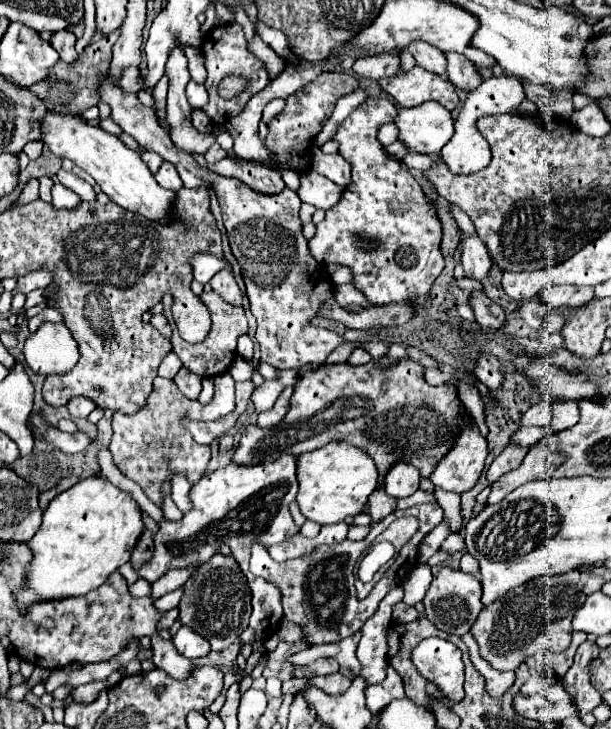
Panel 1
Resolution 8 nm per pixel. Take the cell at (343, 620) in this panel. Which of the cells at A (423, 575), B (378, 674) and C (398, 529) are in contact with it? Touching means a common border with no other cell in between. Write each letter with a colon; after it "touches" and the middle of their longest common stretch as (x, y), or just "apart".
A: touches (409, 570)
B: touches (378, 604)
C: touches (395, 520)

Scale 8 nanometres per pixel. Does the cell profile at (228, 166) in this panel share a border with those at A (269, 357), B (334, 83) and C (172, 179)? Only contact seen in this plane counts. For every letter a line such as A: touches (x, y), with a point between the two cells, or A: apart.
A: touches (234, 178)
B: touches (268, 166)
C: apart

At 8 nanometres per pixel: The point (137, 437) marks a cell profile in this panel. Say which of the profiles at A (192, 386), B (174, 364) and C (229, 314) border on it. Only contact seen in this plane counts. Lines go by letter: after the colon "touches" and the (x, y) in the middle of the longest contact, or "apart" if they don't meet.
A: touches (181, 392)
B: touches (165, 377)
C: touches (220, 373)

